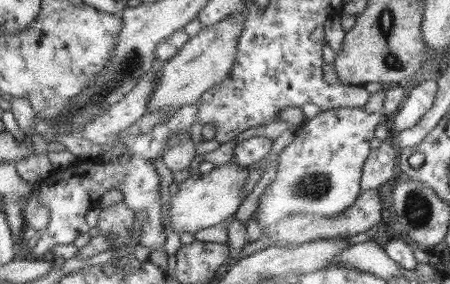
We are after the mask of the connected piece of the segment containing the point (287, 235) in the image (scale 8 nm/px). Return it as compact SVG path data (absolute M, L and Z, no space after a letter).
M377 189L361 191L353 205L348 209L343 210L337 217L316 217L309 213L295 213L284 216L278 220L273 226L269 226L267 230L262 230L263 235L270 237L274 242L291 242L294 246L302 245L303 243L313 242L320 239L329 239L336 237L350 237L359 233L367 233L381 220L381 198Z

